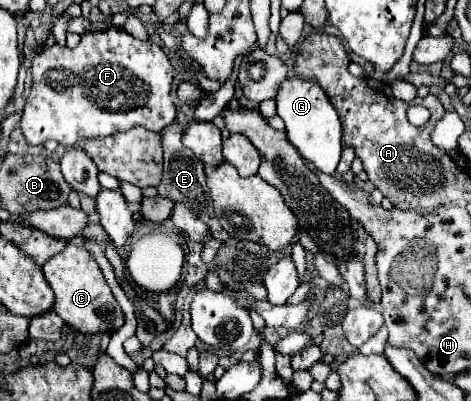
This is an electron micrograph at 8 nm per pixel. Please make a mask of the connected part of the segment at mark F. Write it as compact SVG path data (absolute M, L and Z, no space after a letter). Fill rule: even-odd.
M121 27L87 31L75 49L47 47L33 59L33 85L21 117L21 131L29 145L55 139L63 147L79 139L107 137L133 125L161 133L175 121L177 109L171 99L173 65L165 51L129 35Z

